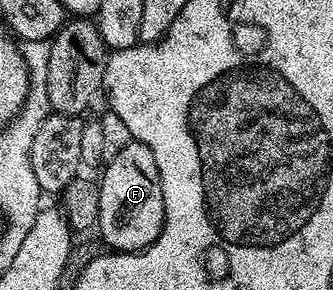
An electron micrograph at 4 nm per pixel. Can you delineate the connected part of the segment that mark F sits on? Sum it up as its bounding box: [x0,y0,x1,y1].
[97,141,166,251]

